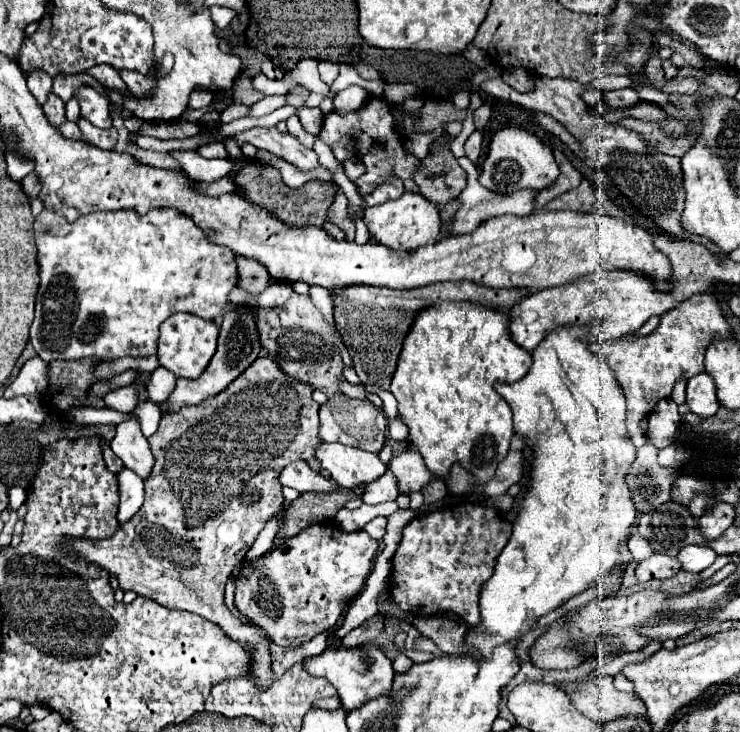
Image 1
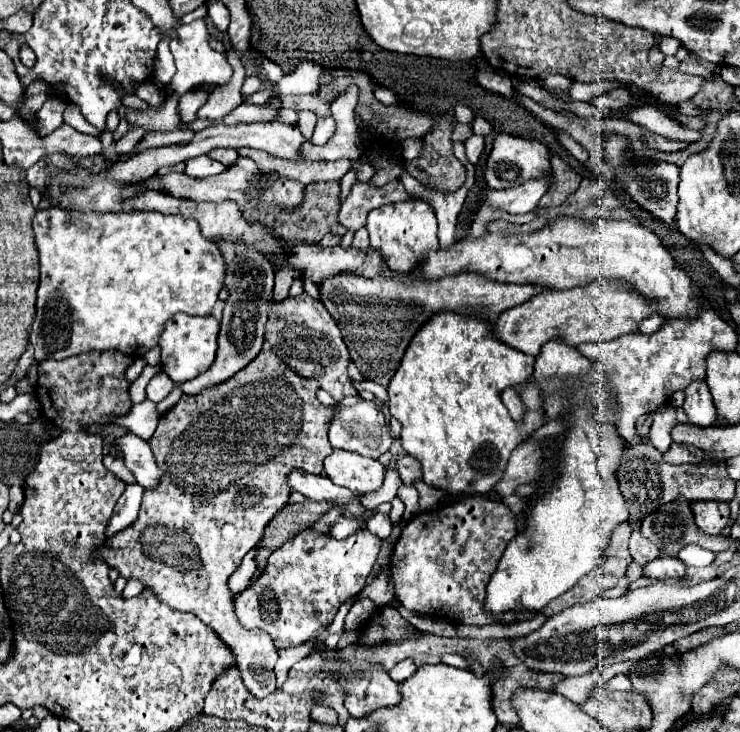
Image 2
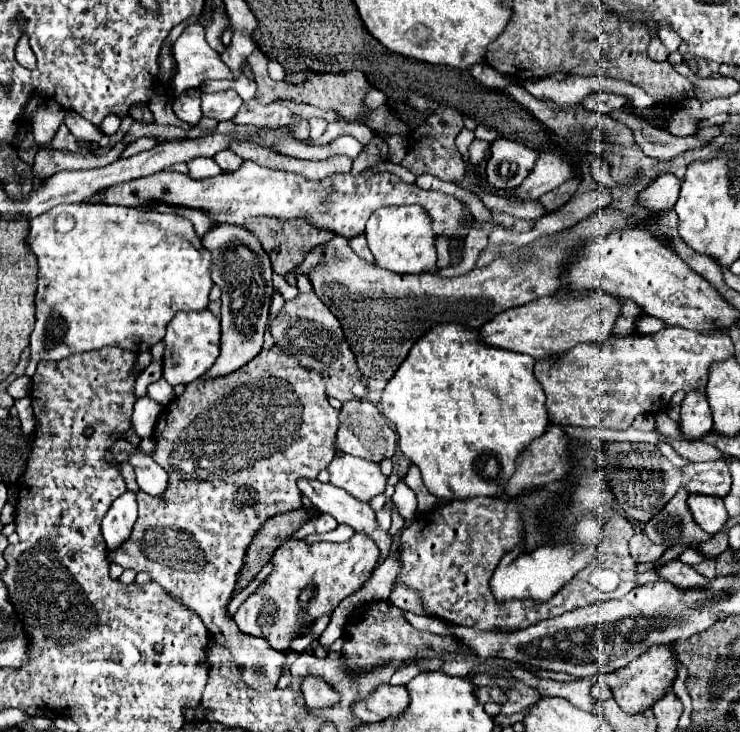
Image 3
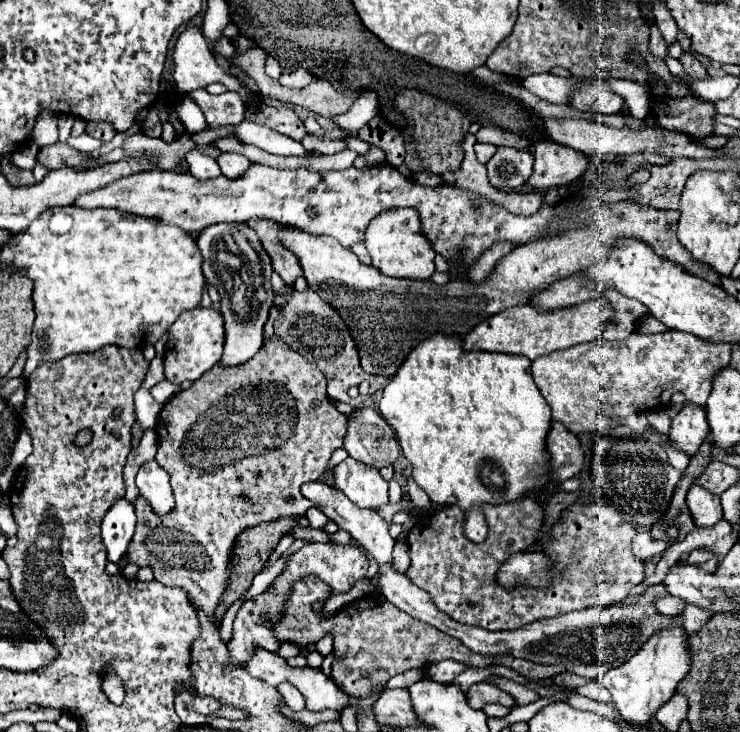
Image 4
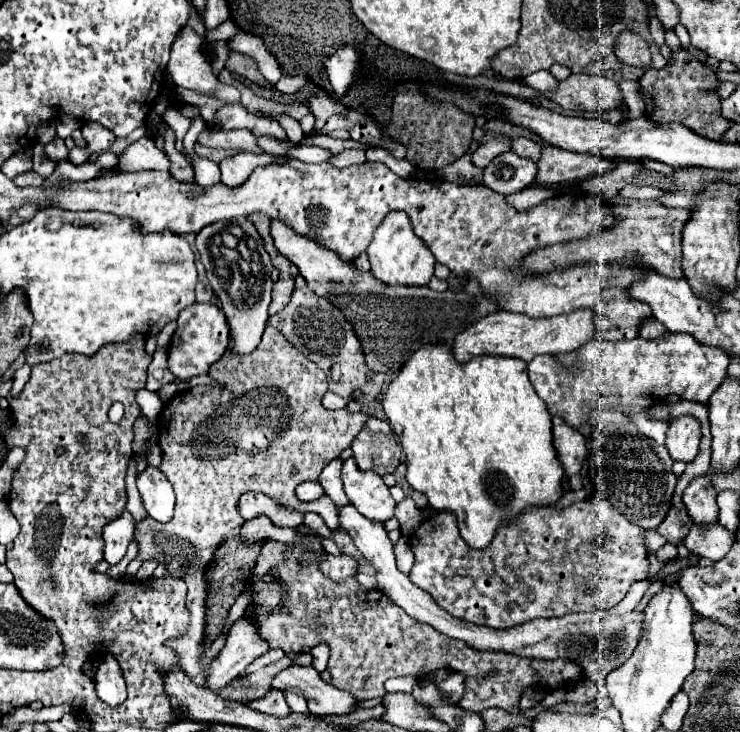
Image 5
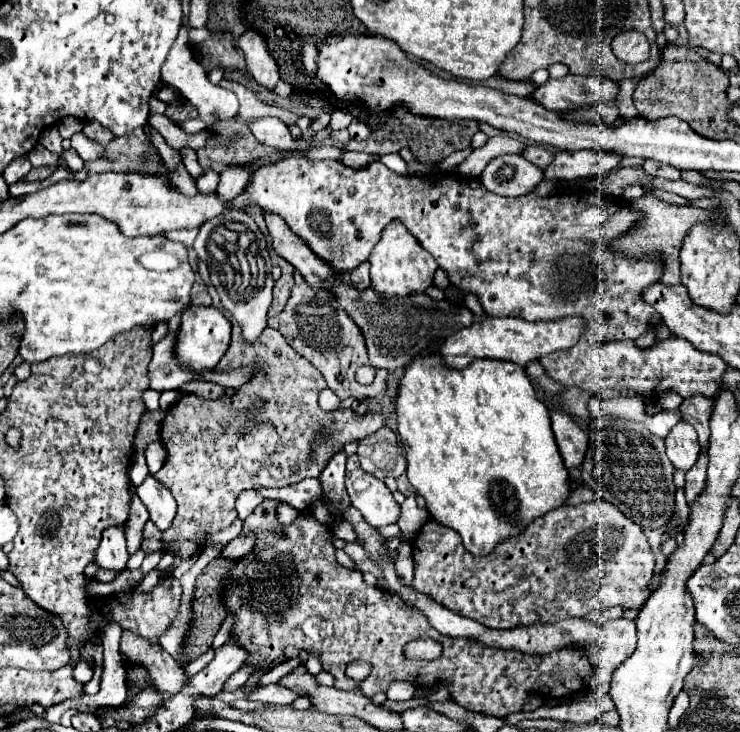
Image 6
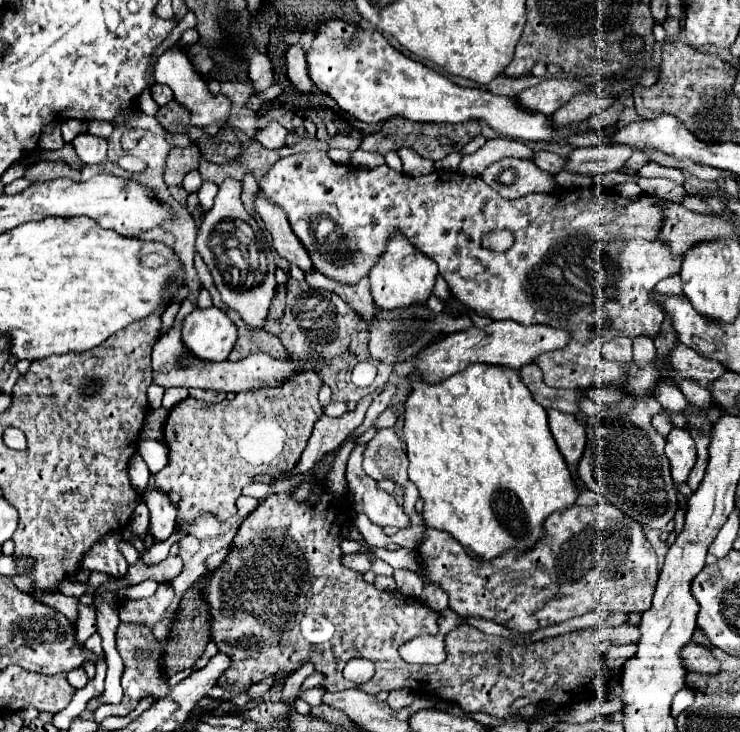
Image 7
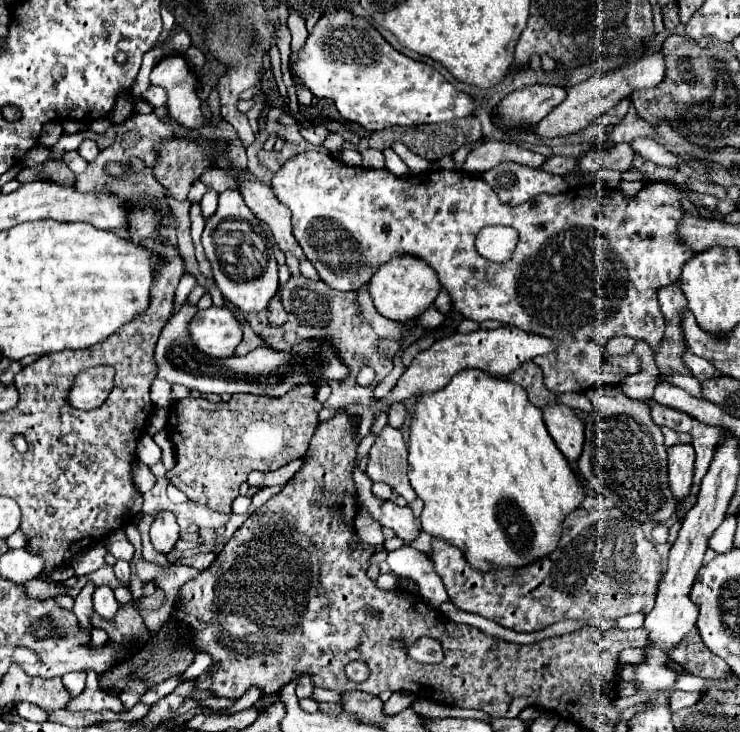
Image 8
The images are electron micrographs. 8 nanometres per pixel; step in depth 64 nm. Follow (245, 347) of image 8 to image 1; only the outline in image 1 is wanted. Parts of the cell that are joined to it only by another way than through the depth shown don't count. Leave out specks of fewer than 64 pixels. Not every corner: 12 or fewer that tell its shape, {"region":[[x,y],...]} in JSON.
{"region":[[260,356],[204,404],[166,412],[138,514],[76,540],[162,606],[268,640],[224,584],[320,470],[312,386]]}

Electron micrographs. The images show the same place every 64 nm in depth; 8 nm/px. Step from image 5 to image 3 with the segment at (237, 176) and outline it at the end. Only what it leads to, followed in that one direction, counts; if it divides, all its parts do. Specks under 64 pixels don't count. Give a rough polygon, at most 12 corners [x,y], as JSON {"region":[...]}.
{"region":[[232,150],[214,156],[222,172],[236,172],[244,162]]}

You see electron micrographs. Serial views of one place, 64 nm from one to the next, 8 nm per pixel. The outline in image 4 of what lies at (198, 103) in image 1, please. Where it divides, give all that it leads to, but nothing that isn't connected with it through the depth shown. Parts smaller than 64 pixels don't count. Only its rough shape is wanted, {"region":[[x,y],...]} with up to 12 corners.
{"region":[[190,98],[176,108],[188,136],[206,128],[204,114]]}

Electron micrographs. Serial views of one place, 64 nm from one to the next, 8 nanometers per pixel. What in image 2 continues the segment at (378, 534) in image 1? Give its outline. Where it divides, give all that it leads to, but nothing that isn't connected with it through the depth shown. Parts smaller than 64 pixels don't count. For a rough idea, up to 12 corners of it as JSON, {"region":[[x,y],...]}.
{"region":[[374,514],[366,528],[386,540],[392,532],[388,514]]}

